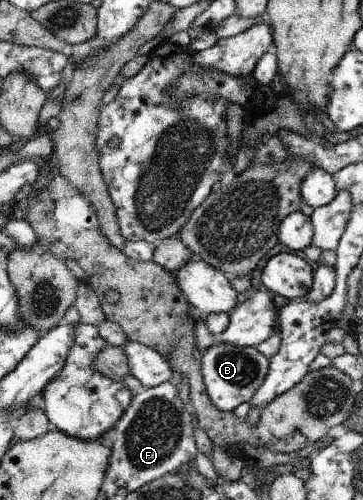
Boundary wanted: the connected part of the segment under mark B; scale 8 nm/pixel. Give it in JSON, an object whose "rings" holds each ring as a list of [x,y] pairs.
{"rings":[[[213,343],[202,354],[202,377],[211,402],[220,411],[234,411],[240,404],[249,403],[268,373],[270,360],[257,347],[242,347]]]}

